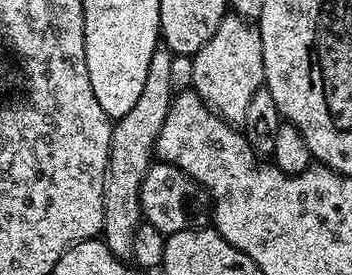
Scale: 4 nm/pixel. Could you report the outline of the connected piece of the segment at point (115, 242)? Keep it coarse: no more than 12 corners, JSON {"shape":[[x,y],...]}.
{"shape":[[158,47],[143,91],[113,121],[103,183],[105,246],[132,258],[139,191],[175,96]]}

